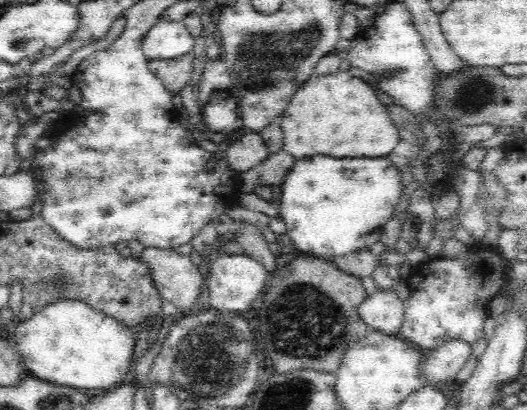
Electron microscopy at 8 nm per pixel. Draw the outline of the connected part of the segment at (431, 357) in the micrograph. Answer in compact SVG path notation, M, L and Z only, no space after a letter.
M452 339L424 354L421 361L421 375L432 385L438 381L452 379L464 367L473 354L473 344L461 339Z

